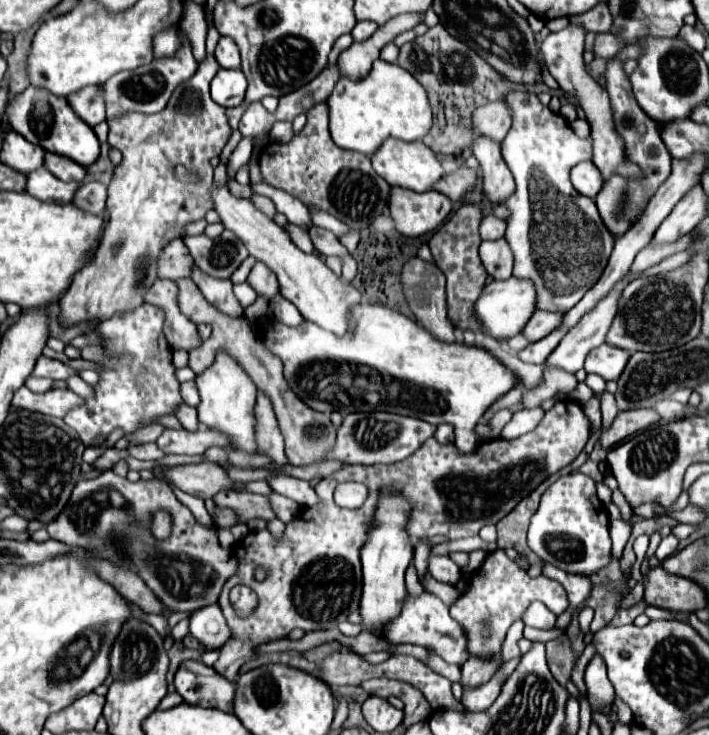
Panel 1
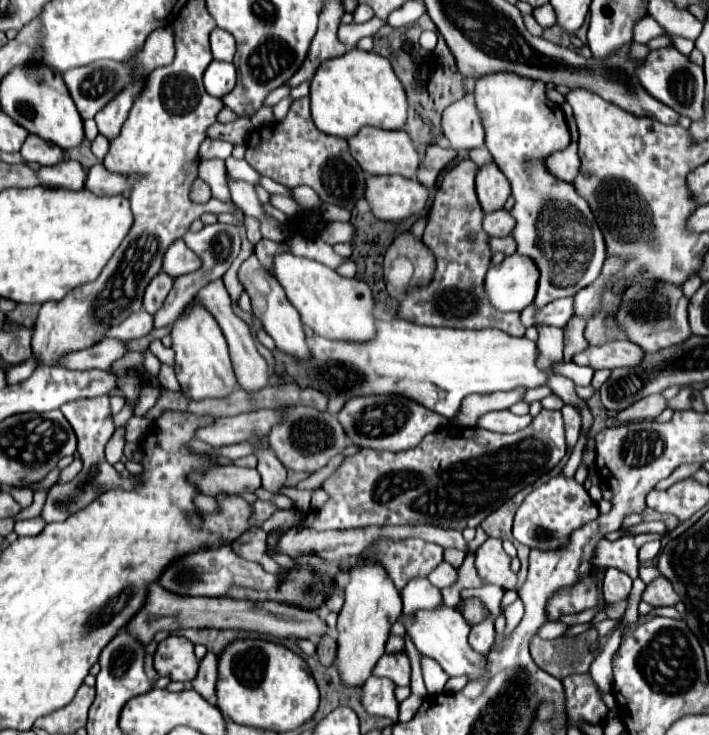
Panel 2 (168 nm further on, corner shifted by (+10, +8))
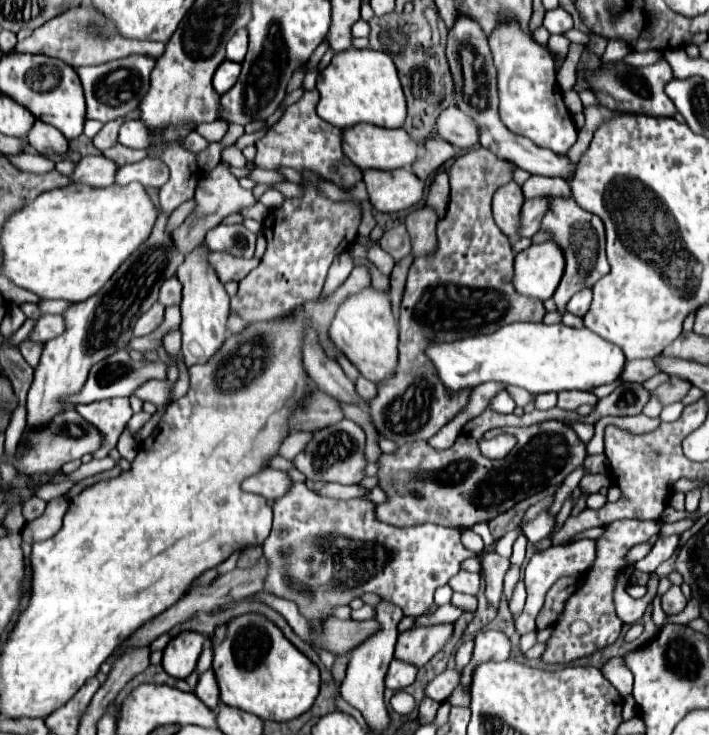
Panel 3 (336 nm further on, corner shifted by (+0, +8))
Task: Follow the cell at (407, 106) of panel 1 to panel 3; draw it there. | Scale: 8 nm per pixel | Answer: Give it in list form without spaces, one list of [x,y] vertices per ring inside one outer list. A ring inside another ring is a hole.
[[[349,48],[335,54],[331,64],[319,74],[317,90],[321,94],[317,114],[325,122],[341,130],[361,122],[385,128],[399,128],[407,118],[407,100],[401,88],[401,80],[391,56],[387,56],[385,52]]]

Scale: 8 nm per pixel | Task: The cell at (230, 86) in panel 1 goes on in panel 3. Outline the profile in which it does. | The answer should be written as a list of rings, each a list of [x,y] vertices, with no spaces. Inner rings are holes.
[[[231,60],[221,62],[221,66],[217,68],[217,72],[215,72],[215,76],[213,76],[213,88],[215,88],[219,94],[225,94],[225,92],[231,90],[233,84],[237,82],[239,72],[241,72],[241,64],[231,62]]]

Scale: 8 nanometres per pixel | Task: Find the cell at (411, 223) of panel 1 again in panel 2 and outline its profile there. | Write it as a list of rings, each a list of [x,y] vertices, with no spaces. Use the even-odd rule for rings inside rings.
[[[369,176],[365,180],[365,200],[379,220],[395,222],[421,214],[427,208],[429,190],[403,176]]]

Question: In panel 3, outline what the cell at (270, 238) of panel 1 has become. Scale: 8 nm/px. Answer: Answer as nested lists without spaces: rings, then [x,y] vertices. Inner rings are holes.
[[[367,286],[363,292],[347,296],[331,320],[329,340],[345,352],[345,356],[359,368],[361,376],[371,382],[387,378],[397,366],[397,322],[391,312],[389,292]]]

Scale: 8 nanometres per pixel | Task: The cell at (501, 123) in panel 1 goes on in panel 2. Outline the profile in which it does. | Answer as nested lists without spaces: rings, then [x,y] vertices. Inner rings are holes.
[[[461,98],[445,108],[441,116],[441,128],[443,136],[455,150],[471,150],[483,146],[485,134],[481,128],[481,118],[475,108],[475,102],[469,98]]]

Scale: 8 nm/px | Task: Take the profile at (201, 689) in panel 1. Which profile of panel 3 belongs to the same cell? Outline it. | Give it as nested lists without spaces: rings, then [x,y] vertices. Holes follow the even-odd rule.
[[[181,632],[163,650],[163,668],[173,678],[187,678],[199,660],[205,636],[197,632]]]

